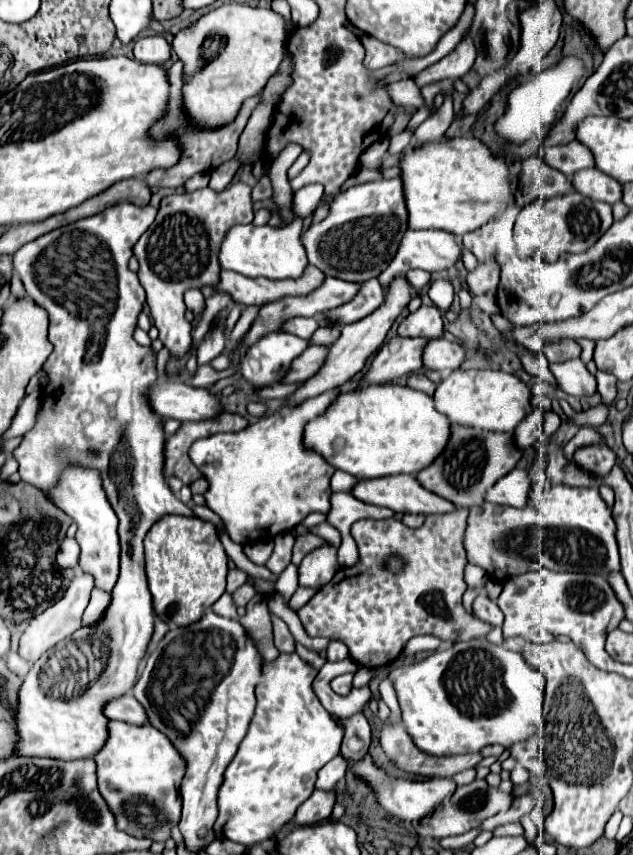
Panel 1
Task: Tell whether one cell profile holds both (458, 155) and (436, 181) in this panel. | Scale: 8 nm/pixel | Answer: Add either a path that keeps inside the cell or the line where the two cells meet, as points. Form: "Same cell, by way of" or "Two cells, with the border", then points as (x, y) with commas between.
Same cell, by way of (444, 166)

